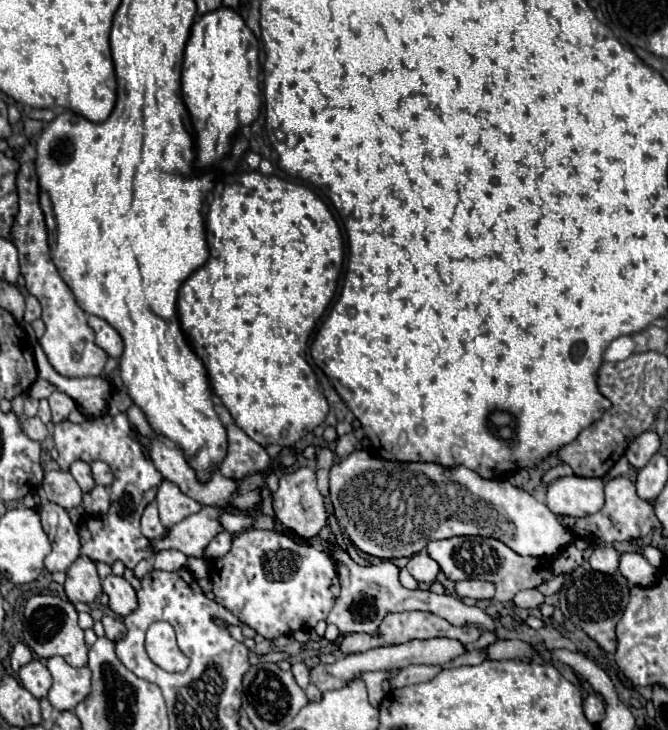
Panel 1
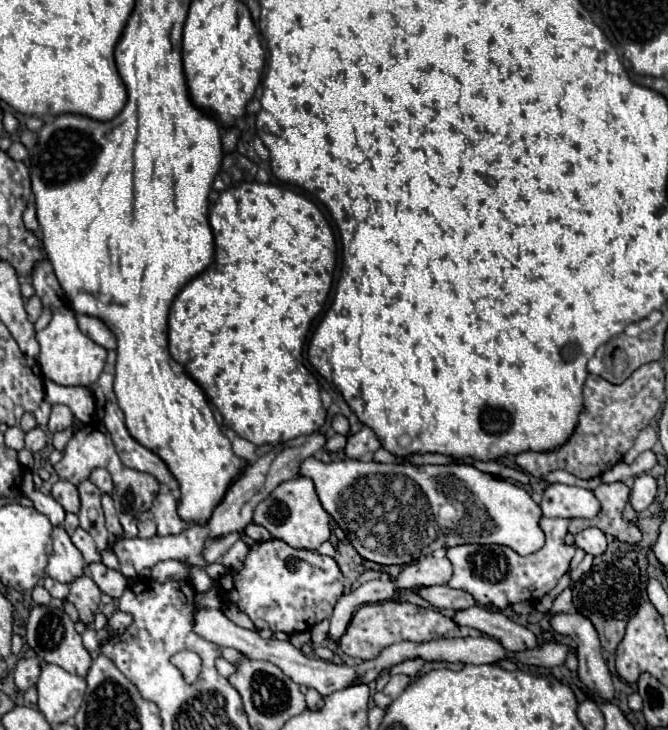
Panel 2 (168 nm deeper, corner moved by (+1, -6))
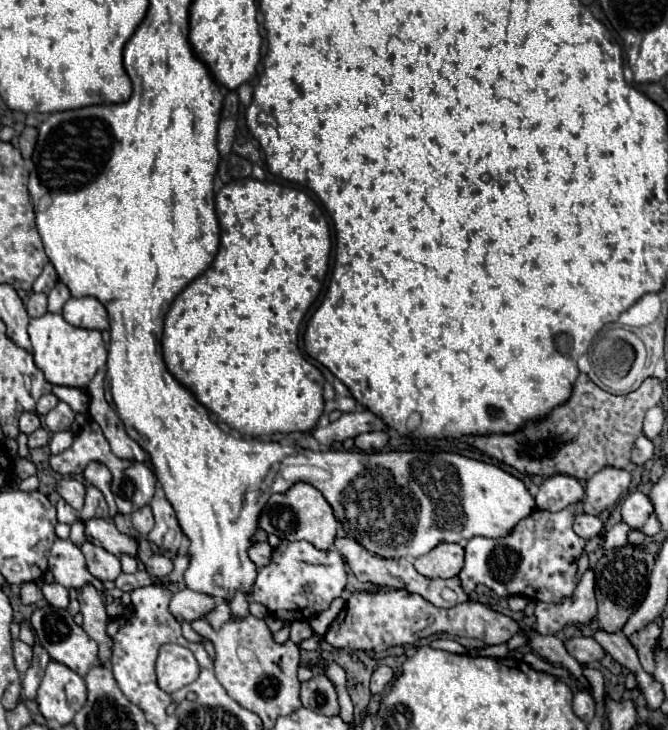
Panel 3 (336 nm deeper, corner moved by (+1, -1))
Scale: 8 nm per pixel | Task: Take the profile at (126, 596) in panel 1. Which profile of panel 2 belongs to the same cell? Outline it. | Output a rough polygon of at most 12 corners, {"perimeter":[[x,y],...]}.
{"perimeter":[[101,562],[89,564],[101,592],[119,598],[127,578]]}

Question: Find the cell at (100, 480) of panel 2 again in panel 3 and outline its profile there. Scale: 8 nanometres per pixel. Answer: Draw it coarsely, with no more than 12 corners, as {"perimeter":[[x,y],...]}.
{"perimeter":[[93,461],[83,479],[105,495],[111,517],[117,515],[111,493],[111,471]]}

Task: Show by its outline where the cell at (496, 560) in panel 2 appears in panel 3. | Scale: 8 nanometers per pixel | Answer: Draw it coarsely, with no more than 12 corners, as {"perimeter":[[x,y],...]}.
{"perimeter":[[535,509],[467,541],[465,593],[561,601],[585,539],[573,511]]}

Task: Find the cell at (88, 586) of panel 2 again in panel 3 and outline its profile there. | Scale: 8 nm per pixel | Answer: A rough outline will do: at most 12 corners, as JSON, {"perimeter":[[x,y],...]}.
{"perimeter":[[93,585],[79,591],[83,629],[99,643],[99,659],[111,655],[105,633],[103,593]]}

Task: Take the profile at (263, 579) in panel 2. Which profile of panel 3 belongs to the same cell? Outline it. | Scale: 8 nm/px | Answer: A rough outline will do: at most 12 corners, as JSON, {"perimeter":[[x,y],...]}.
{"perimeter":[[287,541],[257,571],[251,599],[309,621],[347,585],[335,547]]}

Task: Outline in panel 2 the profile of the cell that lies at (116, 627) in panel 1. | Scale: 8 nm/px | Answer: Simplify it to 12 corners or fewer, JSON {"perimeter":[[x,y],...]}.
{"perimeter":[[115,612],[107,622],[109,634],[121,634],[133,620],[127,612]]}

